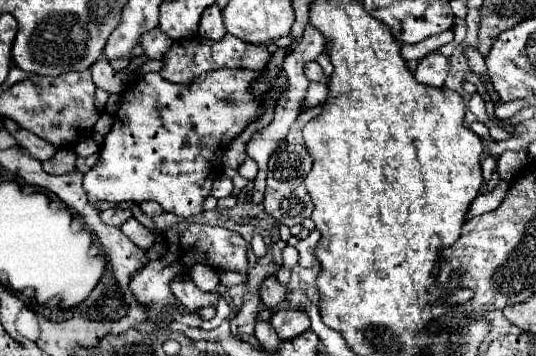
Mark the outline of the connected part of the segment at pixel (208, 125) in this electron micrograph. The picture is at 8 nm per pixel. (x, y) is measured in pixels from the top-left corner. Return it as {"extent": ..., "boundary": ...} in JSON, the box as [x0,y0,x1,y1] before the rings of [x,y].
{"extent":[83,70,263,218],"boundary":[[[213,70],[209,74],[203,74],[199,76],[193,86],[177,86],[177,84],[171,84],[171,82],[165,82],[159,78],[157,72],[149,72],[145,74],[143,78],[137,80],[135,88],[127,90],[123,96],[121,96],[121,108],[119,108],[119,114],[115,114],[115,122],[113,122],[113,128],[111,132],[105,136],[105,142],[103,142],[103,148],[99,150],[99,162],[83,176],[83,188],[87,192],[87,196],[91,200],[101,200],[101,202],[123,202],[123,200],[129,200],[129,202],[143,202],[143,200],[155,200],[161,204],[161,208],[165,212],[173,212],[177,216],[183,216],[183,218],[189,218],[189,216],[195,216],[199,214],[203,208],[203,200],[211,194],[211,184],[213,184],[213,178],[217,176],[217,172],[211,172],[211,168],[215,168],[215,162],[221,158],[225,146],[231,142],[231,138],[235,138],[239,132],[243,132],[243,128],[263,112],[263,94],[251,94],[249,90],[249,84],[255,80],[257,76],[251,72],[251,70]]]}

